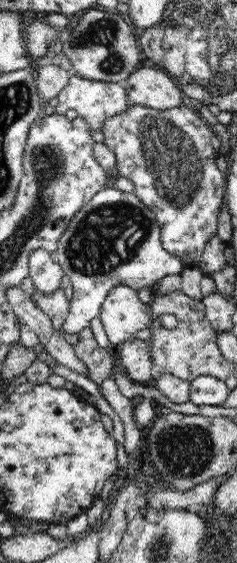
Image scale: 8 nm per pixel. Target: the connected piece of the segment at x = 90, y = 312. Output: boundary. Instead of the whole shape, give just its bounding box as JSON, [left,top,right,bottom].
[52,187,185,334]

